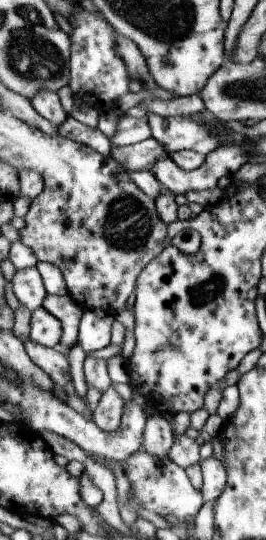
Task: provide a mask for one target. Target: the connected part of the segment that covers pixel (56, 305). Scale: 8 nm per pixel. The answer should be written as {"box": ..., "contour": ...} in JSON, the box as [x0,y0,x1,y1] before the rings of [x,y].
{"box":[43,294,85,350],"contour":[[[49,294],[44,300],[43,307],[62,322],[64,336],[61,343],[68,350],[72,350],[76,344],[79,344],[79,328],[85,313],[84,308],[70,294],[66,296]]]}

